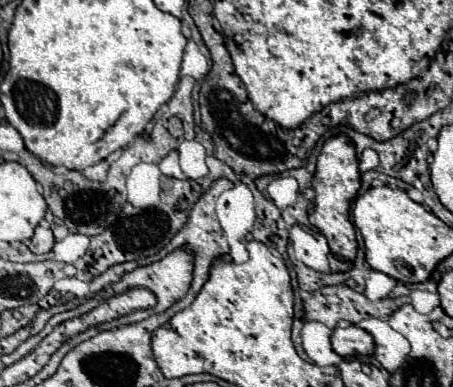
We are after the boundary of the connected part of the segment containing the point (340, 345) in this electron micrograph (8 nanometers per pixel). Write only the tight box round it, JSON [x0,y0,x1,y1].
[332,324,374,358]

